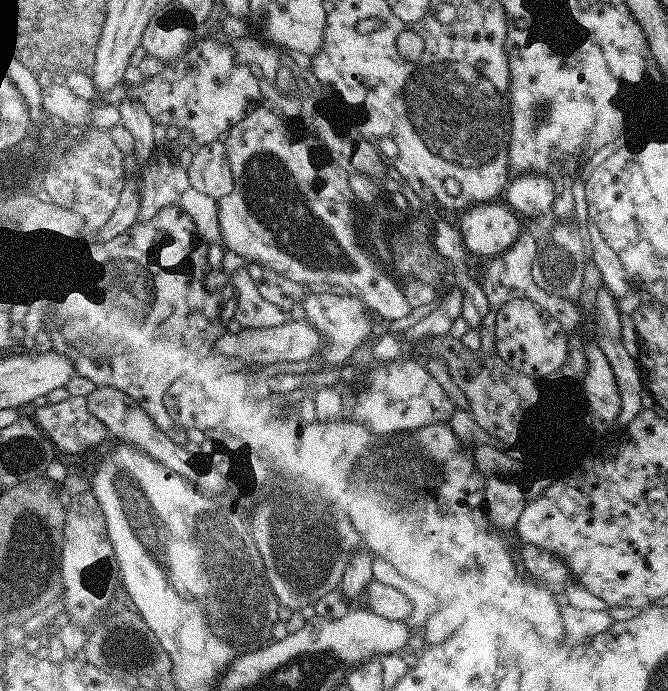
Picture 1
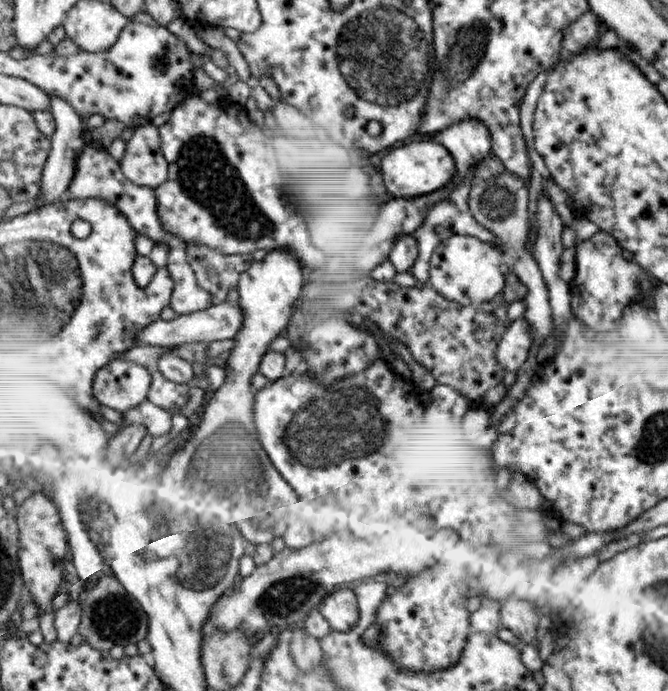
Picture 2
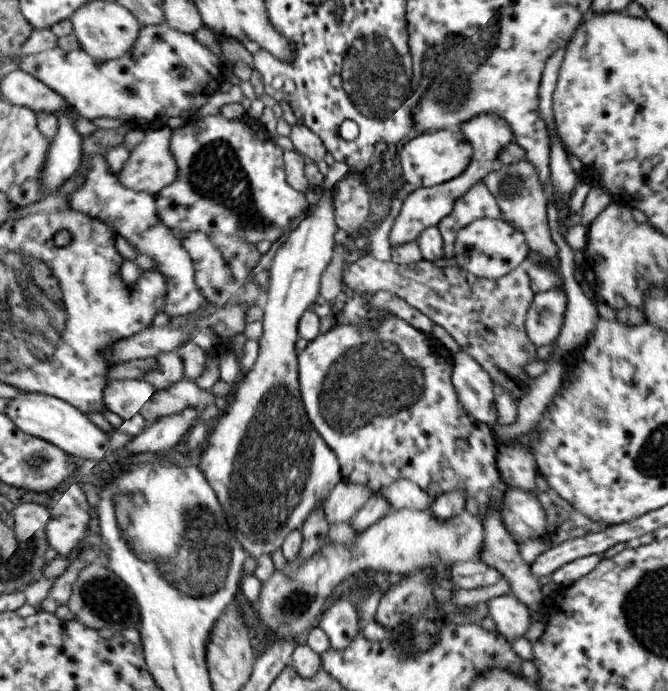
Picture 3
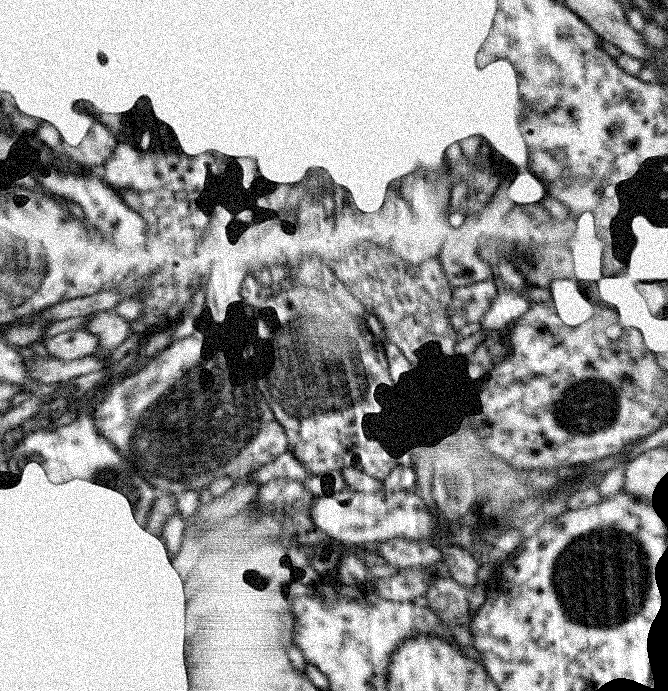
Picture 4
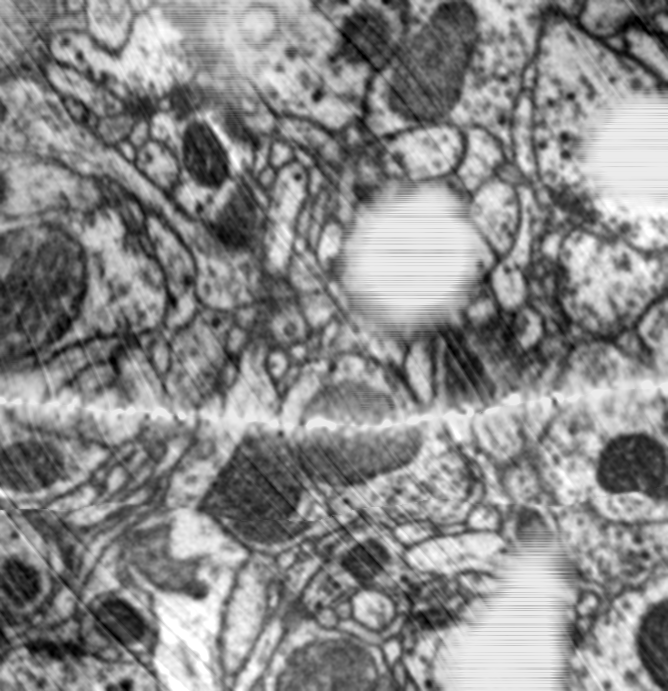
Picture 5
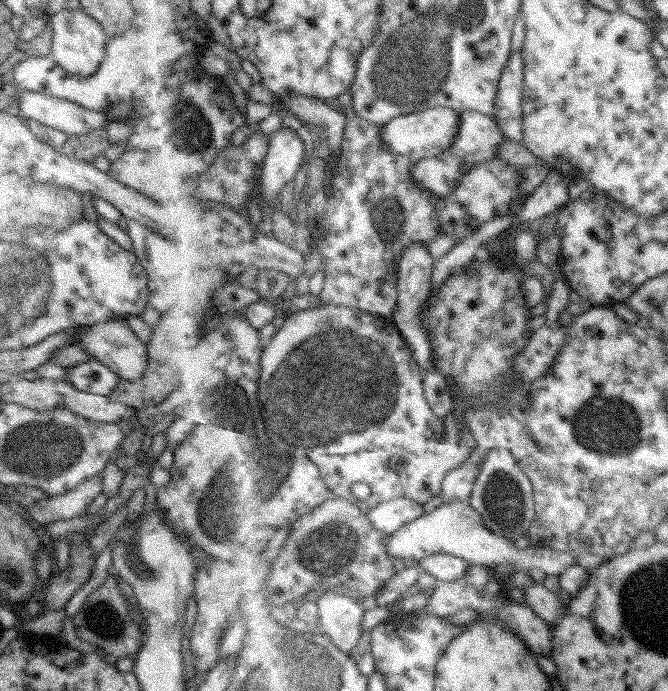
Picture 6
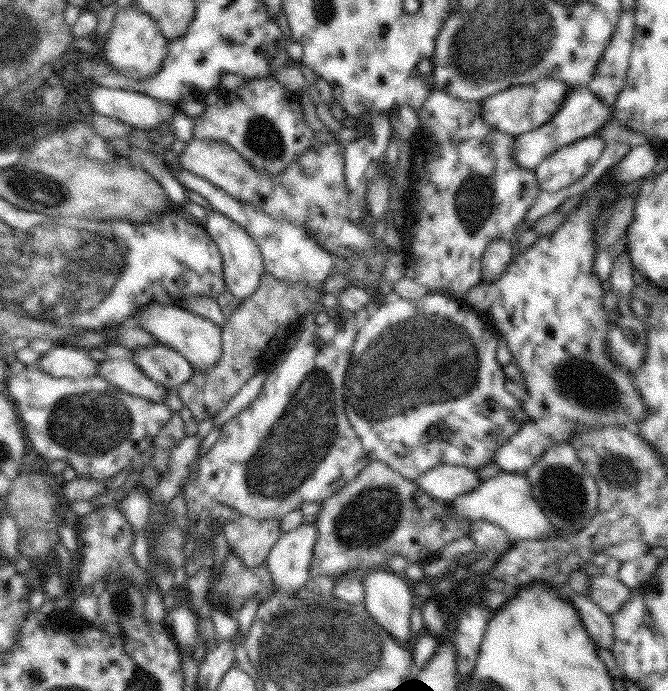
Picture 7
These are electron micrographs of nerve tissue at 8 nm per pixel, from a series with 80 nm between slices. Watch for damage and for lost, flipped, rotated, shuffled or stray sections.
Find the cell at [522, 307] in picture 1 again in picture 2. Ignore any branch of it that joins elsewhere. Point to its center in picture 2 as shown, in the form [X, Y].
[464, 269]

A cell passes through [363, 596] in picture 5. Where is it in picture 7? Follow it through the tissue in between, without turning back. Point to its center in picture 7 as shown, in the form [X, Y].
[389, 598]

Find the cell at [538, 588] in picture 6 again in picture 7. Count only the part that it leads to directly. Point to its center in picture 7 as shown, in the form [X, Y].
[609, 594]

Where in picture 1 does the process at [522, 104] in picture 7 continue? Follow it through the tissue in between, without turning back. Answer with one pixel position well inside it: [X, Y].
[489, 232]

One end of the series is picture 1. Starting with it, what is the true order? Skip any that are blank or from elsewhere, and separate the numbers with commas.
1, 2, 3, 4, 5, 6, 7

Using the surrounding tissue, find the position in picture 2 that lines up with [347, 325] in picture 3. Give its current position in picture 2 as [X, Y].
[316, 360]

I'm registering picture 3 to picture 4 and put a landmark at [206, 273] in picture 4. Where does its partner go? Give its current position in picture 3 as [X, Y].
[263, 300]

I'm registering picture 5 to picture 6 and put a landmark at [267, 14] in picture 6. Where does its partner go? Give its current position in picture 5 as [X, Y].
[271, 40]

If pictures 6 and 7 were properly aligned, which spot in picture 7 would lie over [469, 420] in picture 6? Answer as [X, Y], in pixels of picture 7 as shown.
[558, 413]

